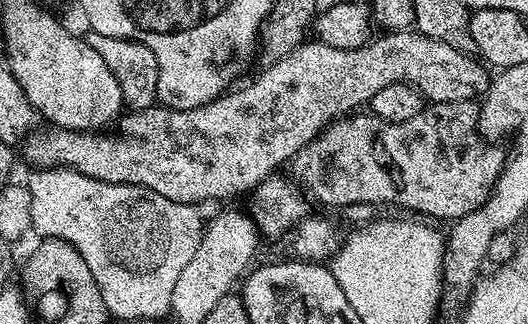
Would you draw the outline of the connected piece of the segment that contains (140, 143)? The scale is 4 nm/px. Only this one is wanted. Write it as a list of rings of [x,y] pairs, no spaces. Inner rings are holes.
[[[386,31],[383,37],[375,36],[364,47],[356,47],[355,49],[341,49],[340,47],[328,47],[323,45],[317,39],[307,40],[305,43],[297,45],[288,55],[284,55],[276,63],[265,66],[255,81],[247,83],[243,89],[235,88],[233,91],[227,91],[214,101],[208,102],[207,105],[201,105],[195,109],[167,109],[161,103],[155,103],[147,109],[136,109],[127,112],[125,116],[117,122],[116,130],[118,133],[110,133],[114,131],[83,131],[80,129],[62,129],[59,127],[50,127],[47,133],[37,133],[31,131],[26,134],[26,140],[21,142],[20,153],[31,161],[31,166],[53,168],[65,167],[80,171],[86,177],[92,179],[100,179],[104,183],[120,183],[121,185],[143,185],[146,189],[156,191],[156,195],[164,195],[164,199],[172,199],[176,203],[188,203],[189,205],[201,206],[202,201],[218,201],[221,197],[236,197],[240,193],[249,194],[255,187],[266,177],[275,176],[279,172],[278,169],[293,161],[297,153],[309,143],[312,138],[318,136],[327,125],[355,112],[357,105],[365,106],[376,95],[376,91],[383,90],[389,84],[408,84],[412,88],[418,90],[427,102],[442,103],[438,101],[470,101],[481,98],[489,87],[492,77],[488,72],[487,66],[475,56],[467,53],[456,51],[456,47],[448,47],[448,43],[440,43],[440,39],[432,39],[428,35],[417,31]]]

